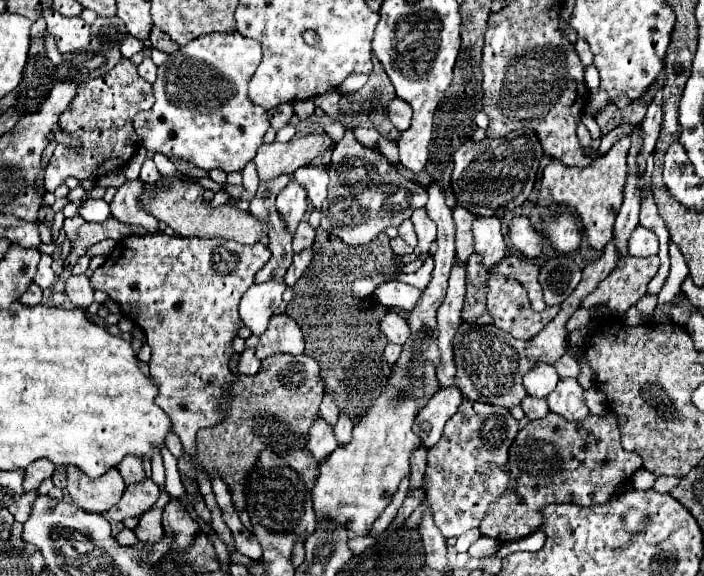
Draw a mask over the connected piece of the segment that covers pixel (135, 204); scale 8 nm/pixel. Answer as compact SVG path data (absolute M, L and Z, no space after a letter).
M140 179L136 181L126 181L118 191L114 201L110 203L112 215L122 221L122 223L130 223L130 225L140 225L144 227L148 233L156 233L158 229L158 221L152 213L142 211L140 207L140 195L142 195L144 183Z

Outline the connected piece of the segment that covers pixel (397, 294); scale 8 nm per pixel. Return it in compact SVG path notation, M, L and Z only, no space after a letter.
M386 281L378 285L374 291L374 297L382 305L402 309L402 311L412 311L412 307L416 307L416 303L420 301L420 295L422 295L420 289L402 281Z

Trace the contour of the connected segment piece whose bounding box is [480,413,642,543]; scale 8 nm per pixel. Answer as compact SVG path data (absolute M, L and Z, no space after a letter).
M548 413L544 419L530 421L520 429L510 447L508 467L508 491L492 505L490 513L480 523L482 535L494 537L500 543L524 539L538 531L542 525L540 507L548 503L576 503L582 507L606 503L616 487L642 467L642 457L622 447L612 413L590 415L572 423L560 415Z

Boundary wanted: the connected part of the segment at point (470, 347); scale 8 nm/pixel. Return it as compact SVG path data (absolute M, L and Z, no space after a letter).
M614 239L604 249L604 255L586 265L582 273L582 281L576 287L576 291L562 303L562 311L556 315L552 323L548 323L542 333L538 333L530 341L520 341L508 335L506 331L500 331L496 325L476 325L476 323L460 323L460 331L456 331L456 343L454 355L456 355L456 387L462 391L464 397L472 401L482 401L482 403L492 403L500 407L514 407L520 405L522 399L528 395L522 385L522 377L536 365L536 363L550 363L554 365L556 359L560 359L566 353L566 321L572 317L572 313L580 307L580 301L590 295L598 283L616 267L620 255L616 251Z

